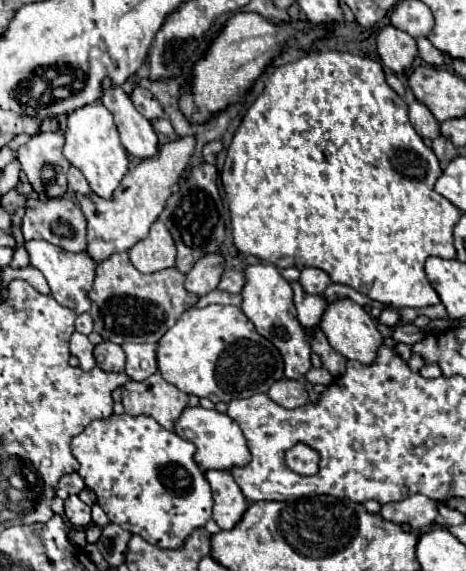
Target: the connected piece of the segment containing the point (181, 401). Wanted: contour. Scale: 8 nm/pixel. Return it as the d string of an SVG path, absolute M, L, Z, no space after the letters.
M160 373L146 381L126 381L122 385L122 405L128 415L150 415L164 429L172 431L182 409L188 405L188 395L166 383Z

